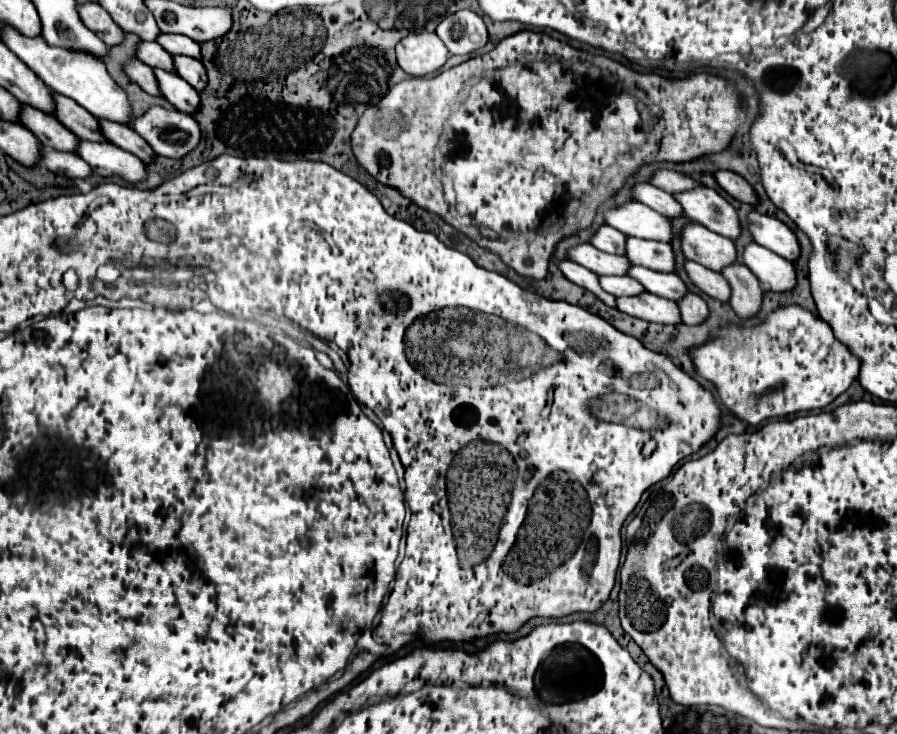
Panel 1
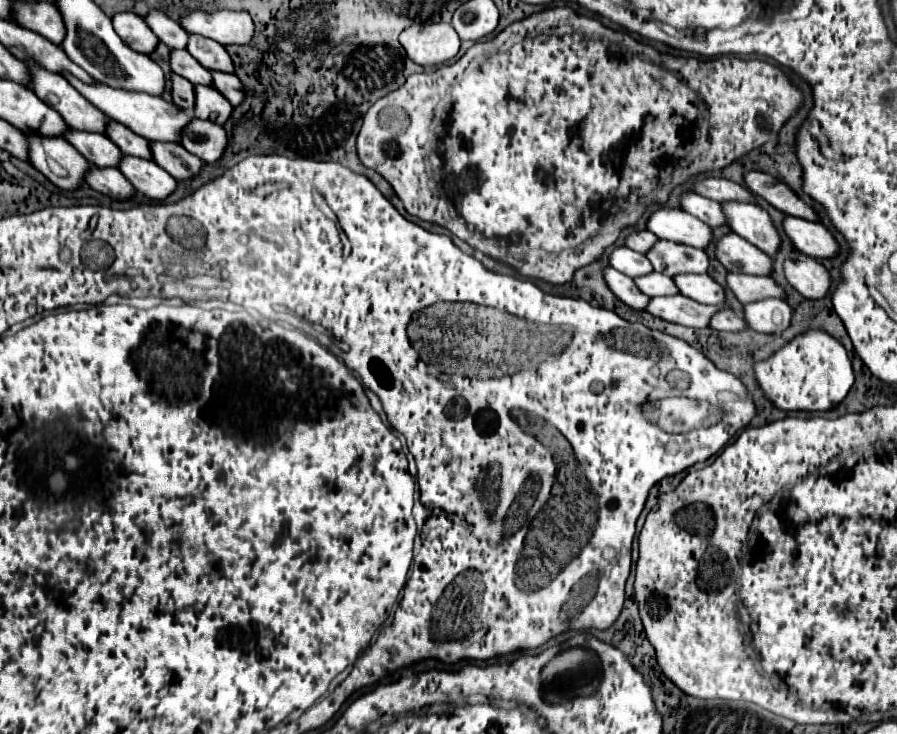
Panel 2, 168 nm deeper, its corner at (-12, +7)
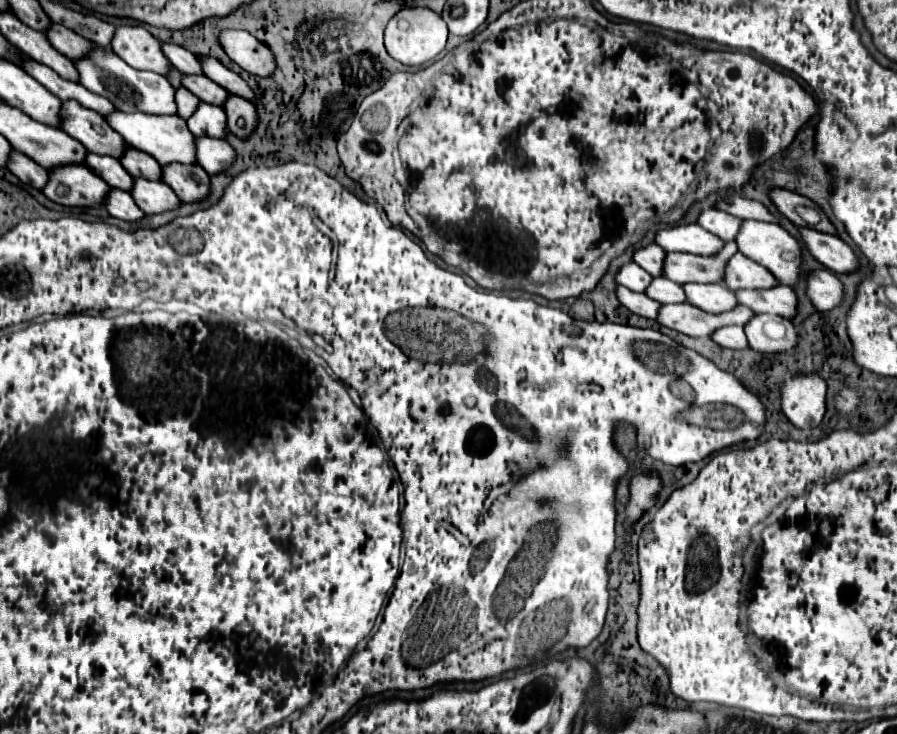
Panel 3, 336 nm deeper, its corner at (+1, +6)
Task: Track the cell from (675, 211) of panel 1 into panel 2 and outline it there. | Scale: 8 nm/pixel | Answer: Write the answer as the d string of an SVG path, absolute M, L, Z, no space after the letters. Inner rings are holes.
M691 191L681 193L681 207L683 207L683 211L687 211L687 213L695 215L697 219L701 219L703 223L707 223L709 227L717 227L717 225L725 223L721 205L717 201L705 199L697 193L691 193Z

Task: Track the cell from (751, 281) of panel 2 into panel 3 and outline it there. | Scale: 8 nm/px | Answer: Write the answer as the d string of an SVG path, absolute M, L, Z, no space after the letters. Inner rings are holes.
M774 286L770 290L736 290L740 304L750 306L756 314L778 314L792 320L798 308L798 296L790 286Z

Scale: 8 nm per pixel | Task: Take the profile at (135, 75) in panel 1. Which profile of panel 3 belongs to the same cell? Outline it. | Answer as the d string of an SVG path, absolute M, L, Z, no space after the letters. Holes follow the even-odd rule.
M182 86L176 90L176 104L178 104L178 116L186 120L188 116L192 116L196 112L196 106L200 104L200 100Z

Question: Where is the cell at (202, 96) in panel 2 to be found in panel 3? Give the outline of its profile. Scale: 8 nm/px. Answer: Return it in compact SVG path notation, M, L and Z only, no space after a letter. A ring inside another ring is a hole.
M200 102L200 106L194 112L194 116L188 118L188 128L190 128L190 132L196 138L200 138L200 136L224 138L224 134L226 134L226 114L224 114L224 108Z

